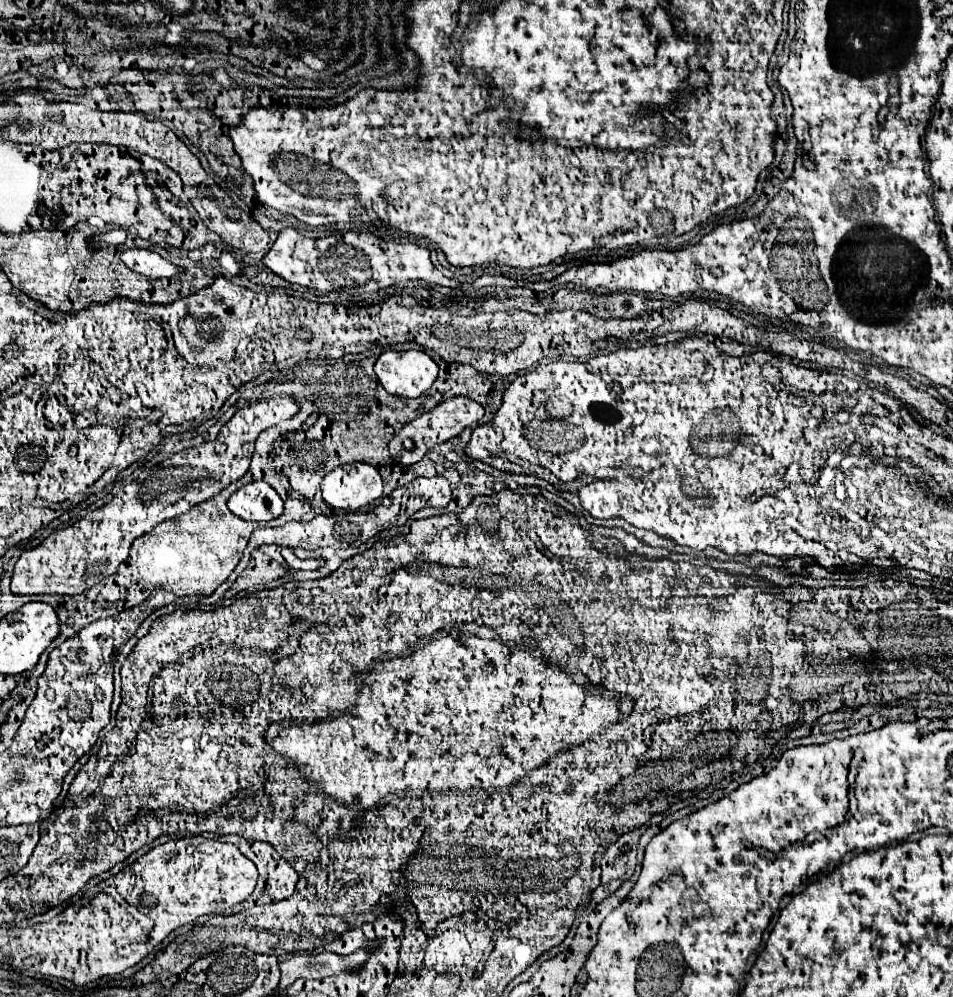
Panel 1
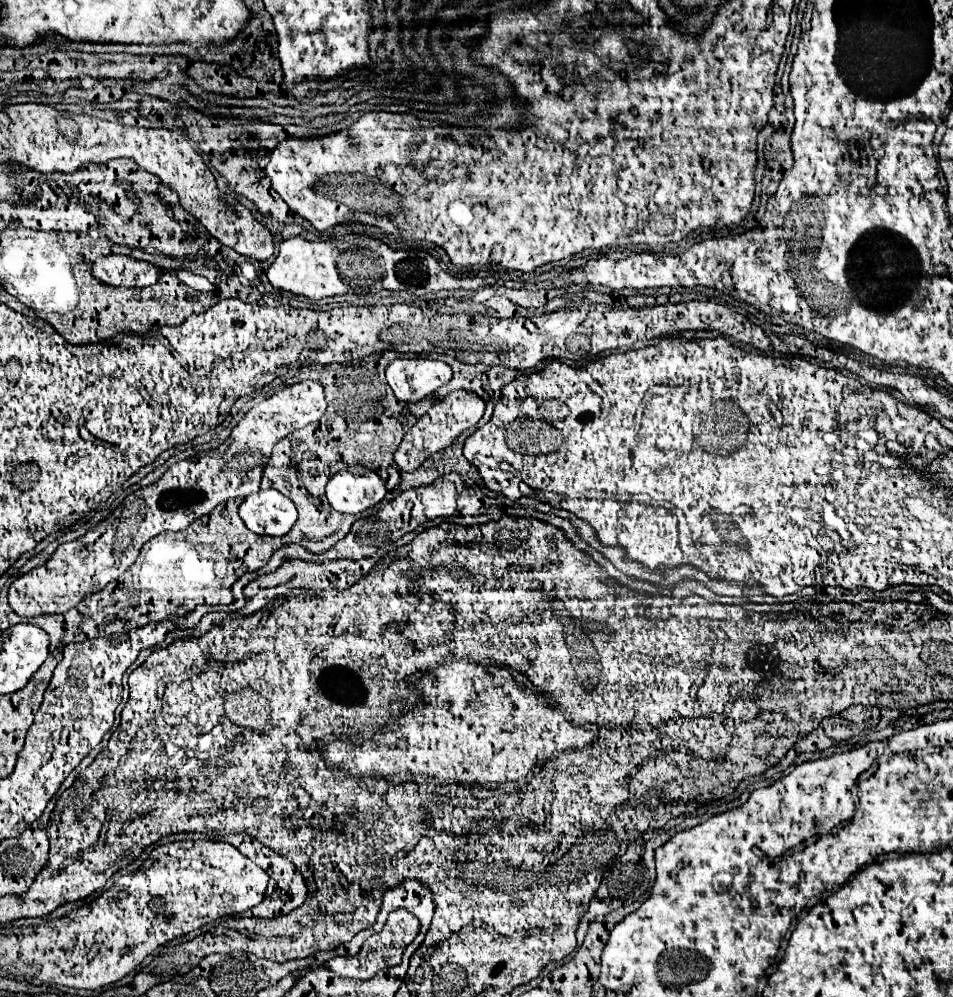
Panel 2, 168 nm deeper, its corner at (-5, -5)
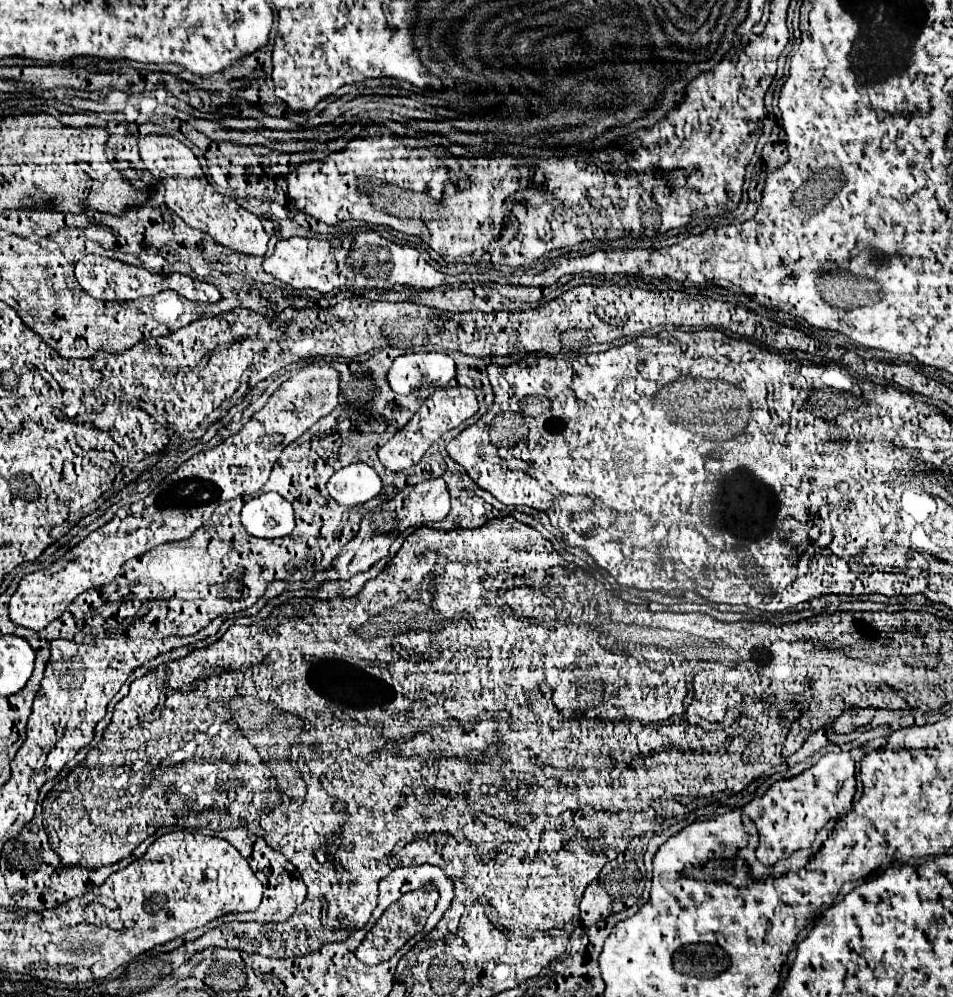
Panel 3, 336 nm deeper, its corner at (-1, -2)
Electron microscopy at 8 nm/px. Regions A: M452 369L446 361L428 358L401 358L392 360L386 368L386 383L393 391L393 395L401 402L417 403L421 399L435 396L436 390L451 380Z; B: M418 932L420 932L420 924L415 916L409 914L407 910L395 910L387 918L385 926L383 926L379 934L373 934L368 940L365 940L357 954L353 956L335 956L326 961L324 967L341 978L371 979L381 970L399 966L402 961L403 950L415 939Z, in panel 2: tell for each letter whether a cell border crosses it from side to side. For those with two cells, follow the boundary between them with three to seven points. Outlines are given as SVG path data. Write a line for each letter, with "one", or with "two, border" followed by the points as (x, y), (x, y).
A: one
B: one

